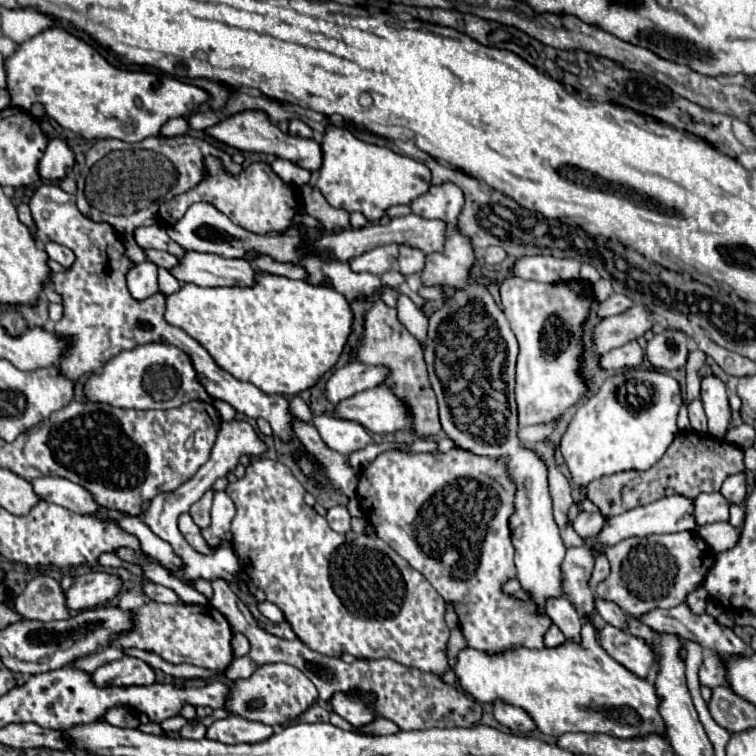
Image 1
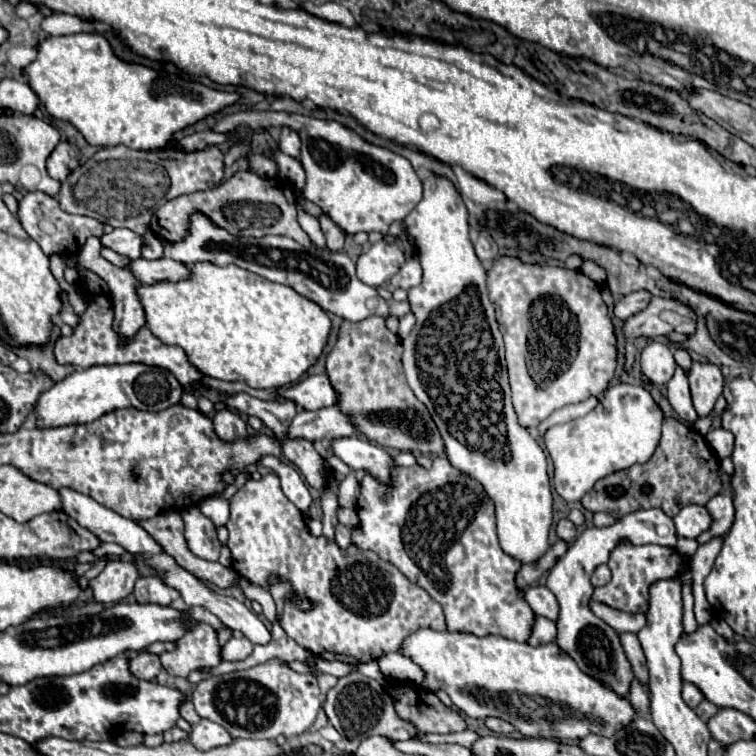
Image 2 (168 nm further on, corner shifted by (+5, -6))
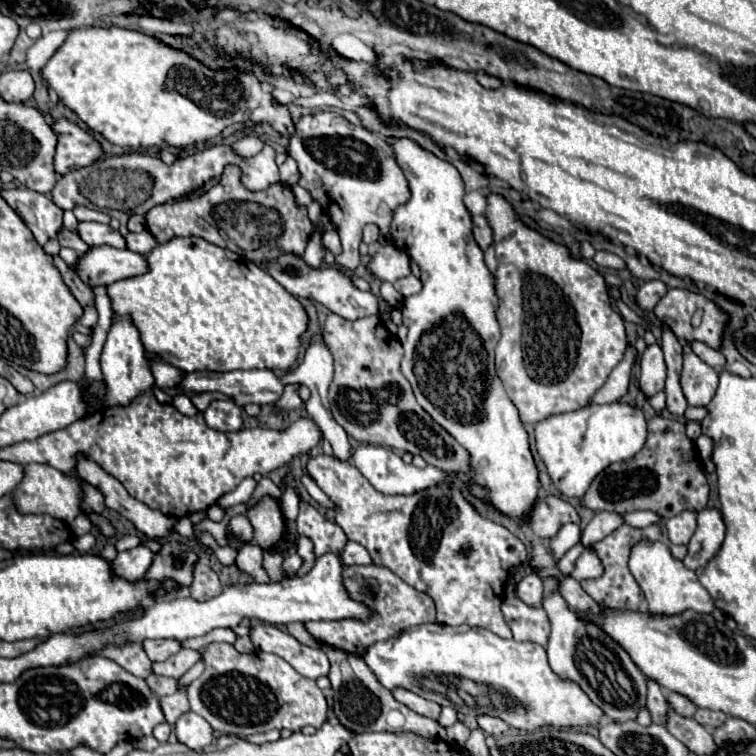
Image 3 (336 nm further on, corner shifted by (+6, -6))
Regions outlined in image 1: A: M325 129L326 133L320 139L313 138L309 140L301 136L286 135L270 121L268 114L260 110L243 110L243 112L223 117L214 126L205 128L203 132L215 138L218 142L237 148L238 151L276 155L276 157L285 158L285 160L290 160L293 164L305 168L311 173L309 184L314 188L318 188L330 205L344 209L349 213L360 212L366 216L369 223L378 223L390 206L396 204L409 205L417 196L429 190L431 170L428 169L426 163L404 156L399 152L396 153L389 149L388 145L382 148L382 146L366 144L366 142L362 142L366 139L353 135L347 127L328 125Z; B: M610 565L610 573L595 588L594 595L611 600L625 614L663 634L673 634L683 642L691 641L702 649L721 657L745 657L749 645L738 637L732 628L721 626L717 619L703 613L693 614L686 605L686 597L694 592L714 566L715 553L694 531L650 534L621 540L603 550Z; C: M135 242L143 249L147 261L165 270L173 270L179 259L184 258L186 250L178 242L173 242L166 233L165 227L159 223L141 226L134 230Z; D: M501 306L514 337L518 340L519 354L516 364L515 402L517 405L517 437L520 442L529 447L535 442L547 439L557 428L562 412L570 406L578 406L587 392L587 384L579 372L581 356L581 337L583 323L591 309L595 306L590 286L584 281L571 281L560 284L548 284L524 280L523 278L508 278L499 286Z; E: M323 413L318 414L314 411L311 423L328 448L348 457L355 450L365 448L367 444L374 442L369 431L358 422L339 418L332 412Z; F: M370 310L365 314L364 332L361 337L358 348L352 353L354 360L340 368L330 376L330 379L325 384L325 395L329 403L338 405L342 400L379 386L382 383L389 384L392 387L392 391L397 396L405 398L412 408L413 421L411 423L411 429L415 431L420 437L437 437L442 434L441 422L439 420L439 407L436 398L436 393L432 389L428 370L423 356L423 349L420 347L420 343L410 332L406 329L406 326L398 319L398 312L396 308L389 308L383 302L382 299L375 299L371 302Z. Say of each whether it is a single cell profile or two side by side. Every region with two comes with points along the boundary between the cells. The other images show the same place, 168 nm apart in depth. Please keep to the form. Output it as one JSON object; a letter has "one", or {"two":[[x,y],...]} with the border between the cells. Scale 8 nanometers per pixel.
{"A":{"two":[[320,139],[321,165],[310,172]]},"B":{"two":[[684,603],[673,608],[652,609],[637,618]]},"C":{"two":[[143,249],[163,250],[172,253],[178,259]]},"D":{"two":[[556,421],[552,420],[545,424],[519,427]]},"E":"one","F":{"two":[[354,360],[356,359],[368,364],[384,365],[389,370],[385,382]]}}

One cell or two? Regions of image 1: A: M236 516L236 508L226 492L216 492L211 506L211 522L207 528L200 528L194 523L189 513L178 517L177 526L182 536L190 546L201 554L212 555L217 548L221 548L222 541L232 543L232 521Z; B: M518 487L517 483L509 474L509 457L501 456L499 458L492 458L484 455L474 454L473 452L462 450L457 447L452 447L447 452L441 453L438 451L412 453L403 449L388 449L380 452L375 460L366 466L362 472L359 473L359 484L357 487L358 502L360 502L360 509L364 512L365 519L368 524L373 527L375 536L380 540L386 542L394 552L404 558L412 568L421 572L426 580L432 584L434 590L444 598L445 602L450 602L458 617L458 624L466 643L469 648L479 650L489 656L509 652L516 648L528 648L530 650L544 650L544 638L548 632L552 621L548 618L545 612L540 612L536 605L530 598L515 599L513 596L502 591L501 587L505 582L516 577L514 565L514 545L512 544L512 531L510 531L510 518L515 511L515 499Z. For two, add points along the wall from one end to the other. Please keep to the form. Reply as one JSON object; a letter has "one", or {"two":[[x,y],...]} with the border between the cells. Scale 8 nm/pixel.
{"A":{"two":[[201,528],[201,535],[206,543],[214,549]]},"B":"one"}

